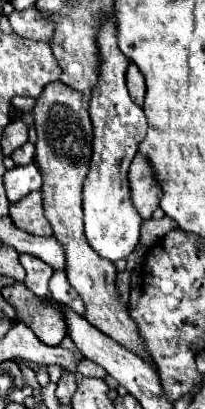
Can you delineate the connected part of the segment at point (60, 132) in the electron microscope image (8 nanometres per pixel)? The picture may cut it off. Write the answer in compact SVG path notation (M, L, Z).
M62 81L48 83L34 107L36 117L36 165L42 173L44 185L44 215L54 229L54 237L62 243L66 251L66 275L70 285L78 291L86 305L86 319L98 327L102 333L134 351L146 361L152 361L144 351L136 323L128 315L128 307L122 305L116 293L116 267L102 259L84 237L82 223L82 185L88 173L88 163L92 157L92 123L88 109L78 91L64 85Z

